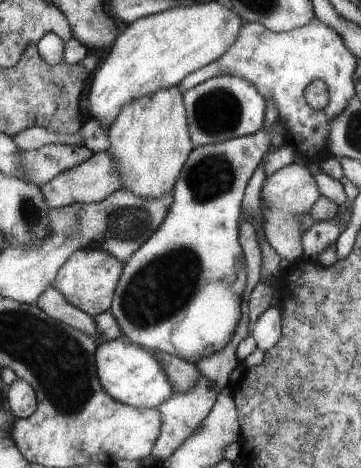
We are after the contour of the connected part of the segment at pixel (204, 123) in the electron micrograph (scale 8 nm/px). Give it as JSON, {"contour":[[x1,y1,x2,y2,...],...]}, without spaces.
{"contour":[[223,74,212,77,183,93,187,127,194,147,218,144,239,136,255,134,264,128,267,103,264,95,242,76]]}

